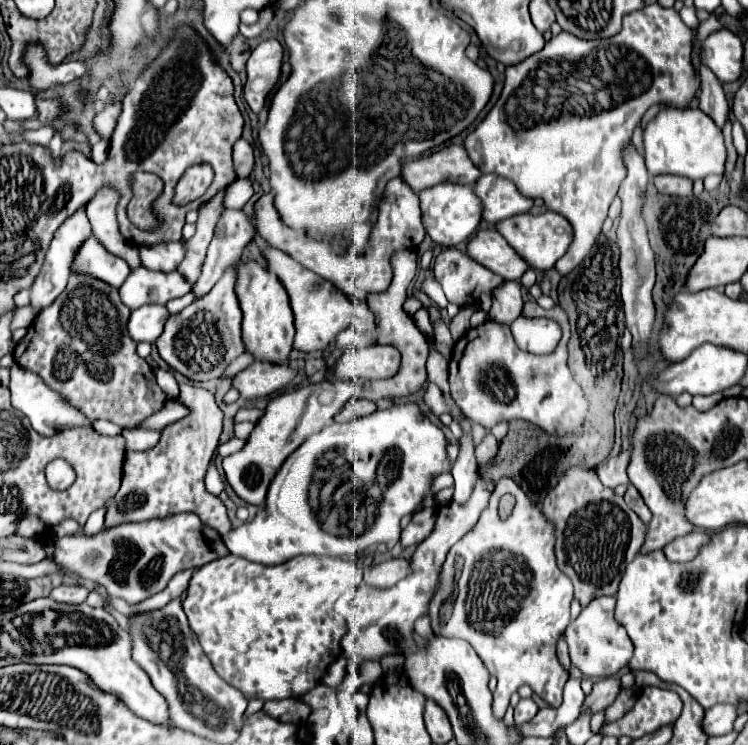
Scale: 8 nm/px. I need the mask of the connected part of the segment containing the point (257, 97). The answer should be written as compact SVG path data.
M276 38L262 40L252 50L252 56L248 58L246 64L248 80L244 86L244 98L252 112L258 114L266 104L266 96L278 82L280 66L282 66L282 46Z

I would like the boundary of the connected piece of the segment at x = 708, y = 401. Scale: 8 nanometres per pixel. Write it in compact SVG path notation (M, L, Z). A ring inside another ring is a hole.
M710 394L710 396L694 396L692 406L696 410L710 410L714 404L718 404L722 400L722 394Z

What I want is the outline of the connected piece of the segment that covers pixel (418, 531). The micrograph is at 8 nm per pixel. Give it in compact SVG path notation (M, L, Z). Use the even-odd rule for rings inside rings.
M422 508L418 512L414 512L410 524L402 530L402 546L412 546L412 544L420 544L422 540L426 540L434 528L436 522L436 510L434 508Z

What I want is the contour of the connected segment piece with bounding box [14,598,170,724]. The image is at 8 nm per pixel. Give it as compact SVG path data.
M36 598L32 602L26 602L14 610L14 616L20 614L34 614L34 612L44 612L44 610L56 610L60 614L68 612L82 612L84 616L90 618L92 622L92 640L84 644L74 644L74 646L64 646L62 650L54 650L52 654L32 654L22 658L22 662L32 662L32 664L66 664L82 670L90 680L104 692L118 696L136 716L156 722L156 724L166 724L168 720L168 704L162 694L158 694L156 688L152 688L150 678L146 672L132 660L132 640L126 630L118 626L118 622L112 618L110 612L102 608L90 608L86 604L78 606L68 606L68 604L58 604L52 598Z

